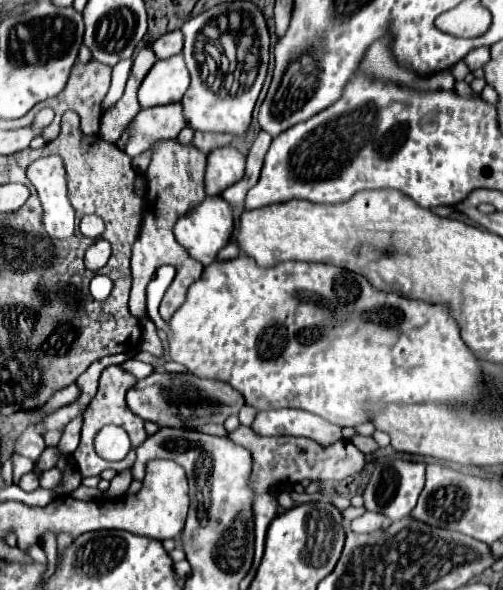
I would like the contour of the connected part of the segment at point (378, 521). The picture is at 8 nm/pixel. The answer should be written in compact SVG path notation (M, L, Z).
M364 512L360 518L352 520L352 530L354 532L372 532L380 530L384 526L390 526L390 518L378 512Z

